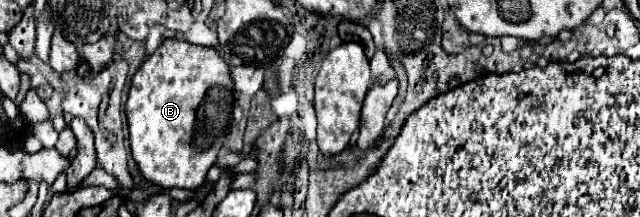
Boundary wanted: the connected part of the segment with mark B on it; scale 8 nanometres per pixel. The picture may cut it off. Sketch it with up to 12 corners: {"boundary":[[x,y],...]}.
{"boundary":[[166,39],[134,73],[132,157],[198,189],[228,135],[230,69]]}

